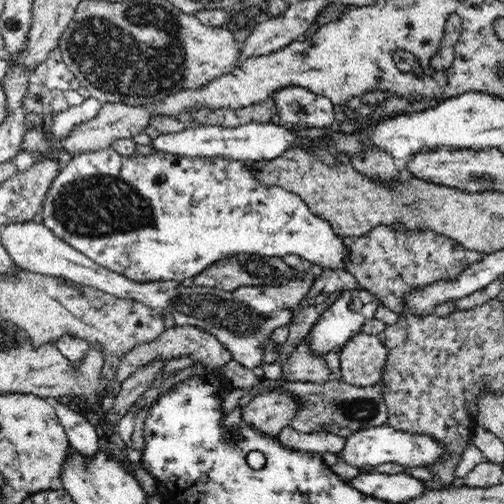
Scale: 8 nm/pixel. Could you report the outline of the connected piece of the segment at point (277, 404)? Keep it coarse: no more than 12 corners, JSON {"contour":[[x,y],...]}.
{"contour":[[256,394],[240,410],[244,424],[270,437],[297,412],[294,397]]}

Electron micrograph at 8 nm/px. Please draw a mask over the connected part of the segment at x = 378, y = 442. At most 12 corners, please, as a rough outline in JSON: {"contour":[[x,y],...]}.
{"contour":[[386,424],[351,432],[338,460],[426,466],[446,456],[428,435]]}

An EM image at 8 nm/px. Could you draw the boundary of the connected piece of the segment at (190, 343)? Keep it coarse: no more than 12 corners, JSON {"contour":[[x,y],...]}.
{"contour":[[166,328],[121,358],[115,380],[123,383],[154,358],[184,354],[214,375],[232,360],[208,331]]}

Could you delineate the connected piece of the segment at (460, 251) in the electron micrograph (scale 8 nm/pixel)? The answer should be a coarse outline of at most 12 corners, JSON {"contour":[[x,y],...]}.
{"contour":[[378,224],[344,241],[344,271],[398,316],[485,252]]}

